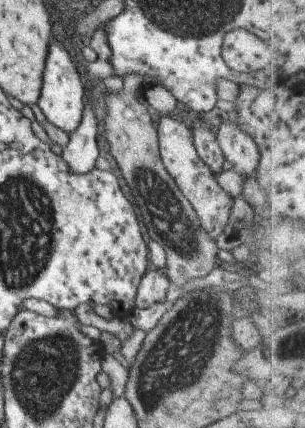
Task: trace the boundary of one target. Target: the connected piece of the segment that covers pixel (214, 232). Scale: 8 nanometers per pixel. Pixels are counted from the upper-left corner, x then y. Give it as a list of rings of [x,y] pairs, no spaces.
[[[178,114],[160,118],[157,138],[159,141],[159,154],[166,171],[174,178],[186,199],[196,210],[202,229],[206,230],[211,238],[216,239],[228,223],[231,209],[237,200],[232,199],[224,189],[221,189],[214,178],[213,171],[200,159],[193,142],[193,132]]]

